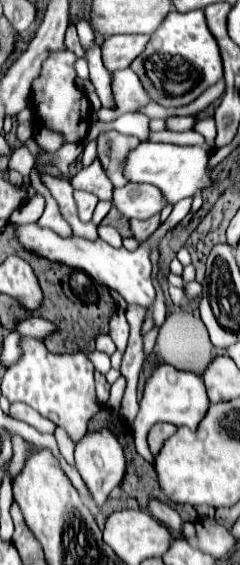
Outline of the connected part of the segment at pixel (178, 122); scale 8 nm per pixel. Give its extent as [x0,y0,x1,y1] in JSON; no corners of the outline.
[165,117,193,131]

